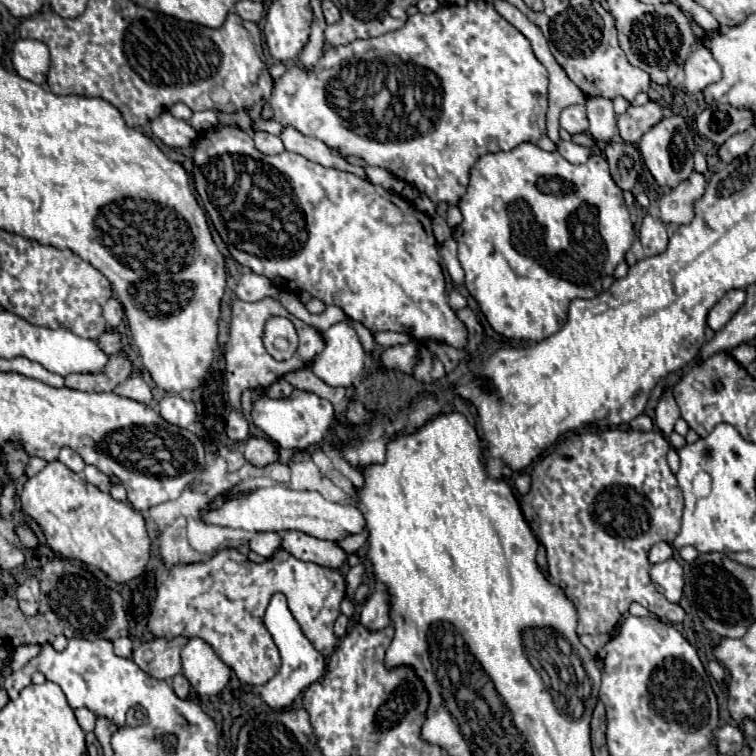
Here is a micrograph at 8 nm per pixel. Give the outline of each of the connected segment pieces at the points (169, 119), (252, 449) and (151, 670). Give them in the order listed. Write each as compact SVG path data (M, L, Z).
M169 111L151 121L151 131L157 139L173 149L189 149L197 141L197 131L187 121L175 119Z
M251 437L245 441L245 459L255 467L265 467L279 459L277 447L263 437Z
M153 639L141 643L133 651L133 661L149 673L153 679L165 681L171 679L173 675L181 673L181 647L177 639L167 641L167 639Z

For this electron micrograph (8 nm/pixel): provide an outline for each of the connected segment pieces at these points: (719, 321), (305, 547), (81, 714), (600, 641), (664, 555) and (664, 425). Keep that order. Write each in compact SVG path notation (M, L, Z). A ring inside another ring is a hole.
M731 289L727 291L709 311L707 315L707 325L713 331L721 331L721 327L725 327L725 323L739 311L739 307L745 303L745 291L743 289Z
M281 531L281 547L297 559L313 561L331 569L339 569L347 559L347 553L335 541L313 539L301 531Z
M85 707L75 709L75 715L77 715L77 721L79 721L79 725L83 727L83 731L85 731L85 733L95 729L95 721L97 721L97 717L95 717L89 709L85 709Z
M591 635L580 636L581 643L594 656L598 654L598 652L604 647L604 645L608 642L609 639L610 637L608 635L599 635L592 637Z
M657 543L649 551L649 561L651 563L661 563L661 561L667 561L671 557L673 557L673 547L669 543Z
M665 387L659 405L655 407L655 425L663 435L671 435L673 433L673 425L679 419L679 407L675 403L675 397L671 393L671 389Z

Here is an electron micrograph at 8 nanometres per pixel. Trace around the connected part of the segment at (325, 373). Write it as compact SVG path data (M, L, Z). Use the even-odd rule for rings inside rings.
M335 323L321 333L325 349L313 359L311 371L331 387L351 387L361 375L367 351L349 323Z

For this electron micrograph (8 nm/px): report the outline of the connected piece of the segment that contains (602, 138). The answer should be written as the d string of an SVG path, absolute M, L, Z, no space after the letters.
M605 97L587 99L587 119L589 119L589 133L599 143L609 143L615 129L617 129L617 115L613 111L613 101Z

